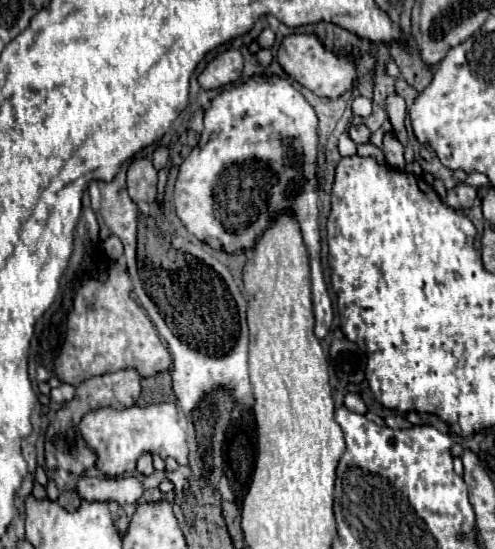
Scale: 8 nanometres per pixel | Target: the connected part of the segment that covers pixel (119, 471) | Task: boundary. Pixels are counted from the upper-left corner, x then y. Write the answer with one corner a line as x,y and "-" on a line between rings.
156,403
156,405
132,405
126,409
100,407
88,411
80,425
80,435
86,445
96,455
96,467
106,477
122,477
136,469
140,455
160,455
162,459
174,457
178,465
188,465
188,443
186,431
178,421
178,407
174,403

